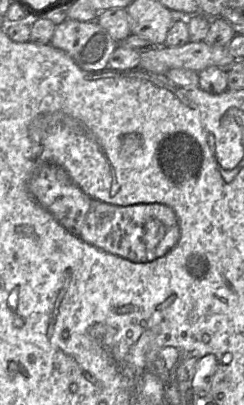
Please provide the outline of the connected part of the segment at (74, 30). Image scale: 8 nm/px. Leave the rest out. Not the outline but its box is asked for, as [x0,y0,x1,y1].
[50,19,118,71]

